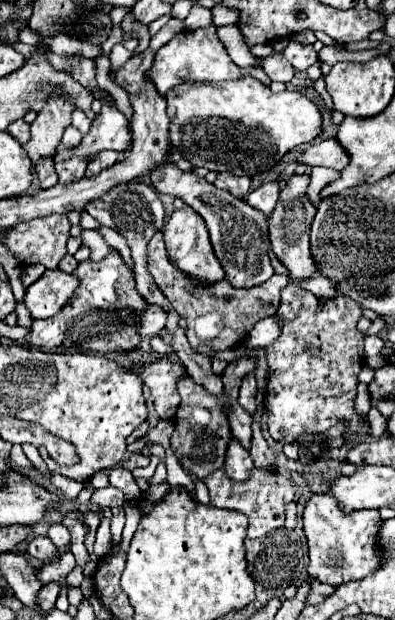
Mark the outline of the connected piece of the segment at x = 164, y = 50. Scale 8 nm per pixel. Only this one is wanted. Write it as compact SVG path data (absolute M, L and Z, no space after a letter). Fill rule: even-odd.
M210 24L208 28L198 30L182 30L170 42L166 42L158 52L152 70L148 72L156 90L164 96L170 88L182 82L222 82L222 80L238 80L242 76L254 76L262 84L270 86L270 78L262 68L240 68L236 66L224 50L224 44L218 38L218 28Z

